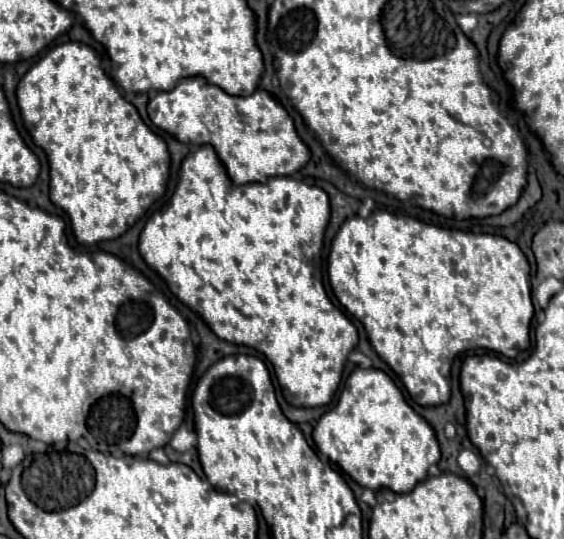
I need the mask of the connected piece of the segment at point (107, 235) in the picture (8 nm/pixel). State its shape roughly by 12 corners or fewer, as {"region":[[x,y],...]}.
{"region":[[84,42],[18,84],[80,244],[166,192],[164,138]]}

